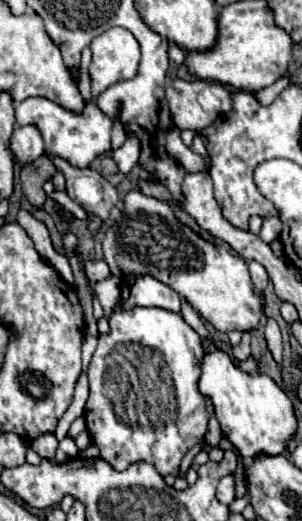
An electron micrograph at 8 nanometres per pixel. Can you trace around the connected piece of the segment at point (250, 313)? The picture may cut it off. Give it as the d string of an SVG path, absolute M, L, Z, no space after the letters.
M131 191L125 197L125 213L103 239L103 255L113 275L153 275L185 297L217 331L253 331L263 317L263 297L255 293L247 263L225 247L205 243L189 227L181 225L171 207L155 197Z

